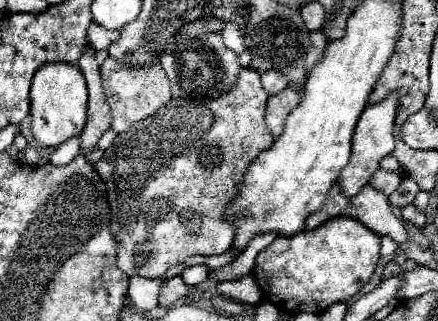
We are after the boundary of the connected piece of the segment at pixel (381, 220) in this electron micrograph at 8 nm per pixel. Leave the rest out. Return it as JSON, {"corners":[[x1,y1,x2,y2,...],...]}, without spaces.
{"corners":[[340,184,332,186,330,198,324,202,322,210,318,210,318,212,310,214,310,218,306,218,306,228,312,230,312,228,320,226,322,222,326,222,328,218,334,218,334,216,340,216,340,214,352,216,352,218,360,220,360,222,362,222,366,228,370,228,372,232,376,232,376,234,380,234,380,236,390,236,390,238,392,238,394,242,398,242,398,244,406,240,406,224,404,224,404,220,398,218,398,216,392,212,392,208,390,208,390,204,388,204,388,198,386,198,382,192,374,190,370,184,366,184,366,186,364,186,356,196,352,196,352,198,346,198,346,196,344,196,344,192,340,190]]}

